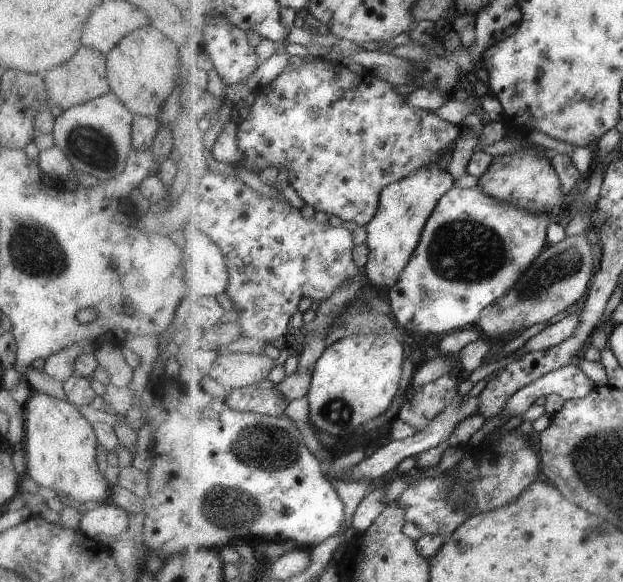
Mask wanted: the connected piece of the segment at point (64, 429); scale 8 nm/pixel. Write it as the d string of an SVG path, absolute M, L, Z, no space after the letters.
M41 392L32 393L22 405L24 418L24 457L26 468L24 475L42 485L44 492L53 491L53 495L66 495L74 501L107 501L110 496L110 484L98 471L94 457L97 445L91 424L80 414L78 407L67 400L61 400Z

